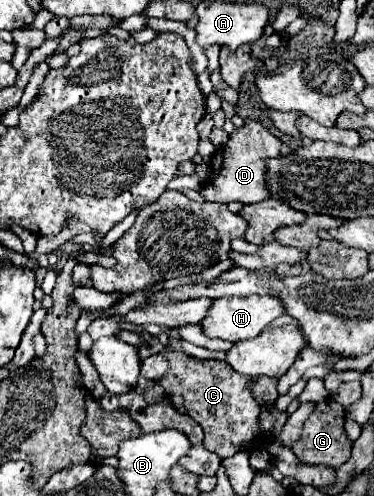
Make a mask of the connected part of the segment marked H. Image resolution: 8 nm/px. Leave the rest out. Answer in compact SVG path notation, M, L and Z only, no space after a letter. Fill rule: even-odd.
M249 295L249 297L231 297L231 299L217 299L207 315L199 321L203 333L207 337L217 337L223 341L243 341L243 339L253 339L257 337L271 321L275 321L279 315L283 315L283 303L277 297L269 295Z

